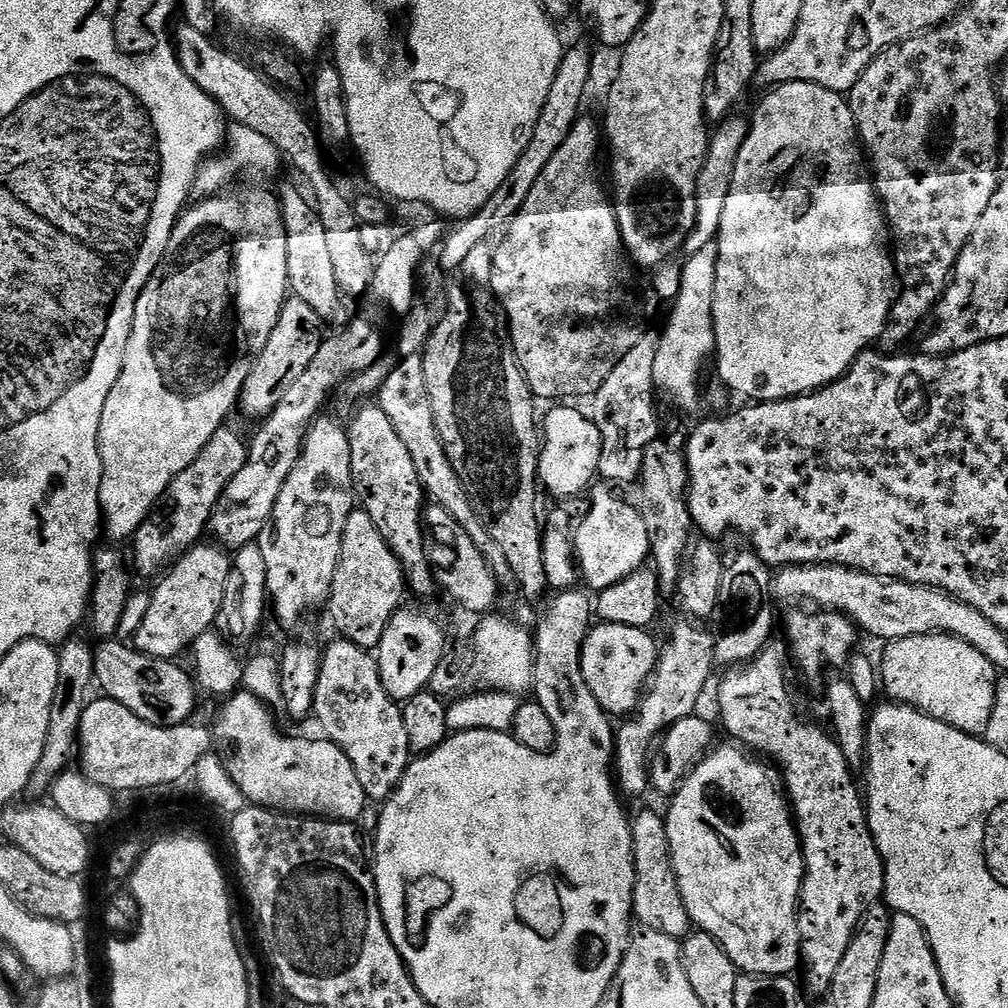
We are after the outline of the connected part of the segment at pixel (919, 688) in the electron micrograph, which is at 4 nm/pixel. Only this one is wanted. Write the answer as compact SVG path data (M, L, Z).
M915 636L891 641L884 652L884 661L879 661L878 675L883 691L888 691L887 699L897 704L909 704L920 712L925 712L946 726L954 726L971 736L983 737L986 726L990 723L990 712L994 710L994 694L998 670L970 642L957 636Z

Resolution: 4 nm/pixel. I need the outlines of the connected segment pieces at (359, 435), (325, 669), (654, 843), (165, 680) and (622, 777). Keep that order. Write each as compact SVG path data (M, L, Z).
M378 406L368 407L361 407L357 411L361 412L353 418L352 424L347 425L350 462L352 463L352 486L356 490L356 499L359 507L366 514L370 514L370 518L374 518L374 526L378 526L378 534L382 534L382 538L388 543L390 550L394 550L394 554L404 565L409 591L420 596L428 596L433 589L435 590L436 583L428 563L428 550L424 542L426 493L420 485L418 470L414 470L410 450L406 450L406 445L402 442L402 438L398 438L394 426L390 426L390 418L386 418L386 414Z
M336 638L329 648L325 647L320 658L320 673L312 711L314 720L320 723L320 728L324 731L321 733L336 743L342 753L350 758L367 799L372 802L389 800L392 791L402 782L414 753L406 734L403 707L392 700L390 694L386 694L386 686L382 686L382 674L375 655L369 649L355 644L353 640L343 638Z
M640 812L637 816L635 813L631 817L631 822L636 866L634 898L632 899L635 923L640 928L658 930L658 934L670 934L670 938L683 941L684 937L693 931L694 925L686 910L686 902L682 902L678 878L674 874L664 816L656 812Z
M108 638L95 647L95 676L97 685L104 690L103 695L107 699L114 700L122 706L126 706L131 713L134 713L143 721L151 725L172 727L187 723L196 708L196 696L198 688L195 679L182 670L175 661L155 659L152 656L143 655L135 648L128 647L114 638Z
M696 622L676 624L668 641L663 641L656 659L656 669L646 685L646 691L635 714L629 715L624 724L615 729L616 754L614 757L614 779L625 797L640 796L650 788L650 761L654 745L674 722L687 716L697 715L700 695L717 667L714 658L716 636L708 633L707 627Z

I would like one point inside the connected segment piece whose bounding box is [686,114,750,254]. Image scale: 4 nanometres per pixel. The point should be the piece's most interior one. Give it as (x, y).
(714, 179)

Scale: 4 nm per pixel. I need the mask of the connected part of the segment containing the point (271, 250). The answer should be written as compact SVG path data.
M252 188L241 196L217 194L203 199L200 204L193 203L176 222L176 229L172 232L172 243L161 258L159 266L154 270L152 277L141 290L136 303L134 322L130 330L130 342L126 346L126 354L122 362L122 374L118 374L118 382L114 382L114 390L110 390L110 398L106 398L106 406L102 406L102 422L98 426L98 446L102 458L102 486L100 487L100 515L102 517L103 535L112 540L131 541L136 531L146 522L152 509L164 497L164 491L170 482L214 438L219 428L225 427L228 415L232 408L237 407L240 391L250 374L253 362L258 358L262 346L266 346L266 338L270 338L270 330L278 323L278 314L282 310L285 300L290 295L287 278L287 231L284 229L283 214L280 202L275 191L267 192L264 188Z

